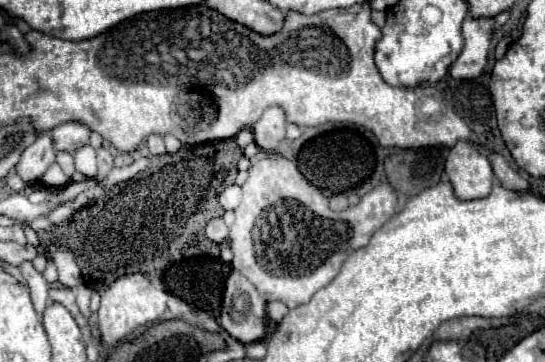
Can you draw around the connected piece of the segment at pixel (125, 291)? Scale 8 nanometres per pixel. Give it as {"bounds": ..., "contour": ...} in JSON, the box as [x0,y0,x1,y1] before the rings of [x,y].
{"bounds":[98,274,166,344],"contour":[[[124,274],[124,278],[118,278],[112,286],[108,286],[102,292],[102,302],[98,310],[98,330],[100,330],[102,342],[114,344],[124,336],[132,334],[136,328],[158,322],[164,310],[166,310],[164,292],[160,292],[144,274]]]}

